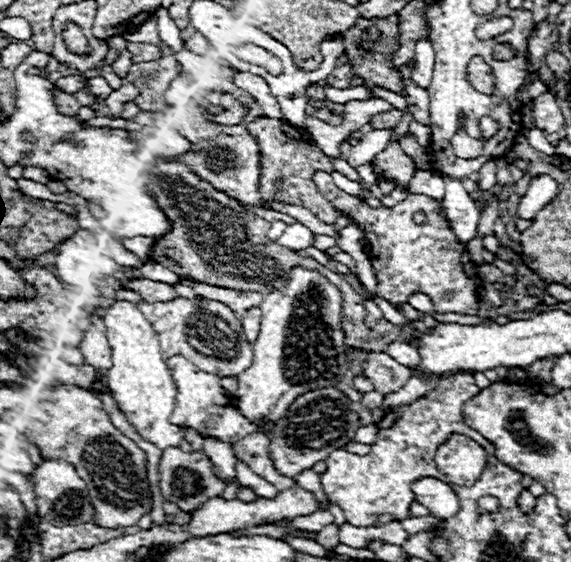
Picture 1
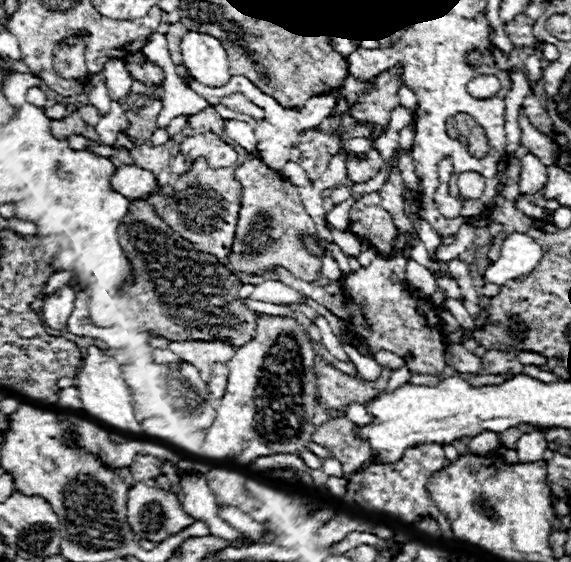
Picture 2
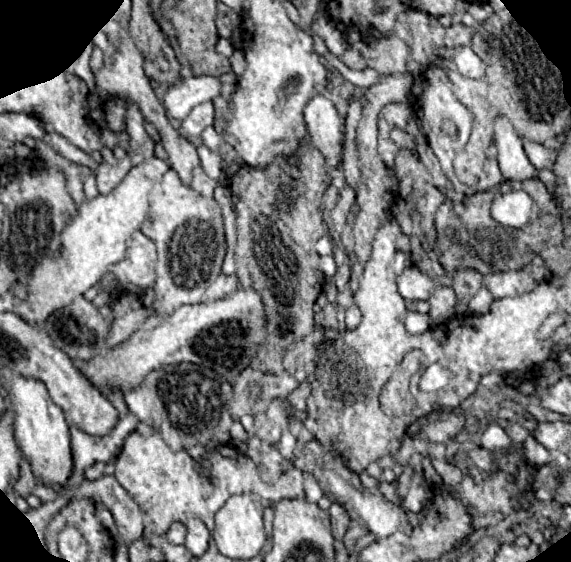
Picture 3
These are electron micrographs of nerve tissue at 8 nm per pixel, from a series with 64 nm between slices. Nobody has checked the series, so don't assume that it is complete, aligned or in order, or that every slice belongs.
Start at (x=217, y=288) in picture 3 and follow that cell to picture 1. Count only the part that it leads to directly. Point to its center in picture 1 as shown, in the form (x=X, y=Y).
(x=251, y=322)

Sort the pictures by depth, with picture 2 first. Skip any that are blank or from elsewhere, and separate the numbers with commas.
2, 1, 3

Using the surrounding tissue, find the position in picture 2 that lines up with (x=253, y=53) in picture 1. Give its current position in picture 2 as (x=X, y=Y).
(x=240, y=101)

